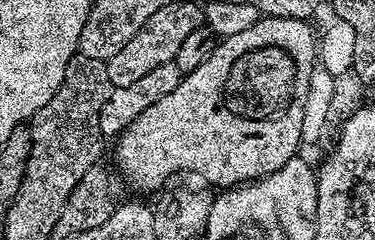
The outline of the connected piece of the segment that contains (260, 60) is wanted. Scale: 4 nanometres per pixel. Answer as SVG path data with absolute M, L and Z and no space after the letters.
M264 16L260 21L257 22L253 27L249 27L249 31L241 31L241 35L233 35L232 37L224 37L222 40L216 44L215 50L213 51L213 55L209 55L209 59L205 59L205 63L201 63L201 67L197 67L197 71L193 71L192 73L186 74L180 80L179 85L177 87L173 87L173 91L169 95L165 95L165 99L157 99L157 103L153 103L153 107L147 108L145 111L141 111L141 115L137 115L137 119L133 119L133 123L129 123L129 127L126 129L124 133L120 133L117 140L114 142L115 145L115 165L114 168L117 170L119 168L119 173L123 176L123 181L128 185L131 189L136 189L139 193L151 193L154 189L162 190L170 177L175 177L178 173L196 173L199 177L204 177L206 184L211 187L216 187L215 185L223 185L219 187L243 187L248 183L258 183L268 177L271 174L276 173L278 169L285 167L287 163L289 163L291 157L296 156L300 152L301 149L301 139L302 139L302 120L305 116L305 105L306 100L309 96L309 87L310 87L310 76L313 75L314 69L317 66L317 37L313 34L312 26L308 24L306 20L298 21L297 19L289 19L288 17L269 17Z

